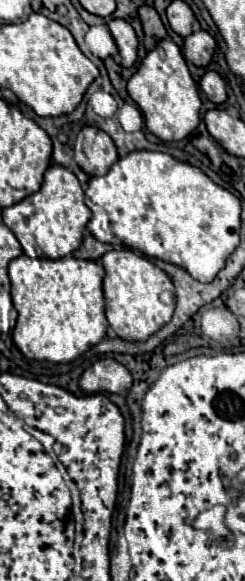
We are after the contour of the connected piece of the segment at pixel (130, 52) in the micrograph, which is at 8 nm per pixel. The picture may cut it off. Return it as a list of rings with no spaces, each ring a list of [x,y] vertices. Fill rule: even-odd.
[[[111,19],[107,25],[109,25],[109,31],[119,47],[121,65],[131,67],[137,59],[137,45],[139,45],[133,27],[125,19]]]

